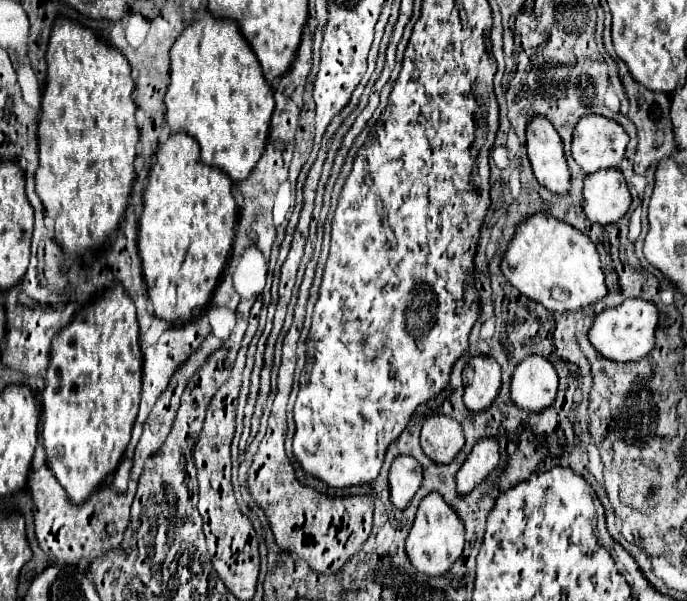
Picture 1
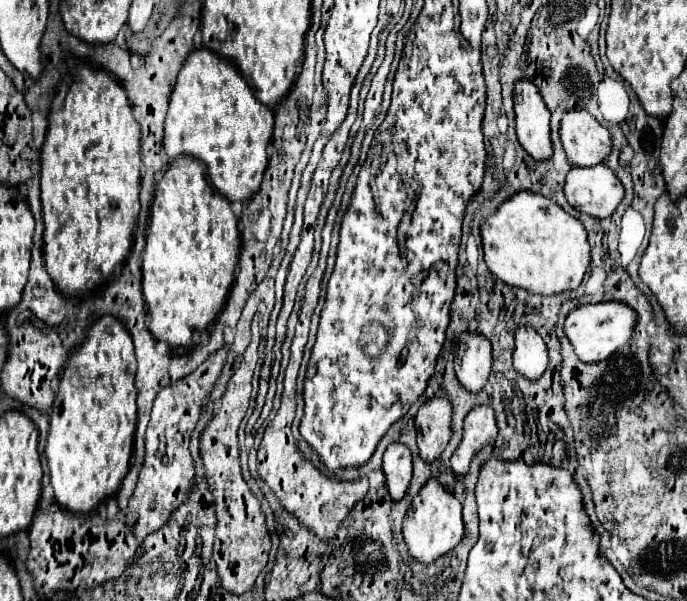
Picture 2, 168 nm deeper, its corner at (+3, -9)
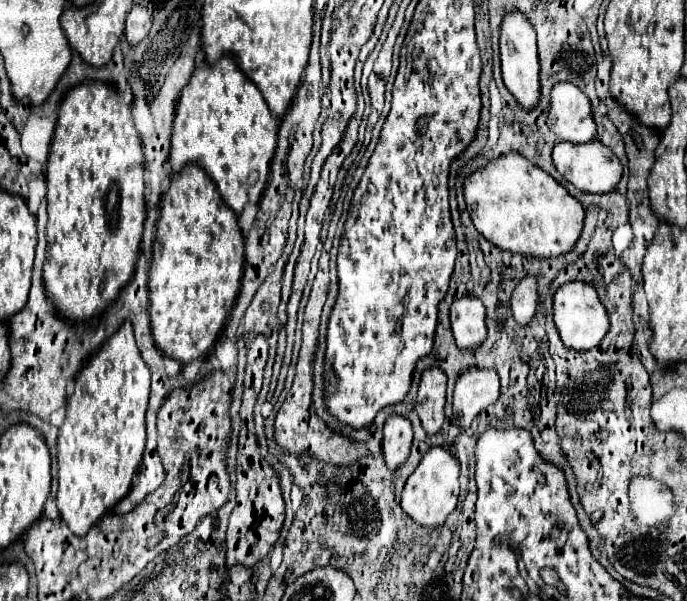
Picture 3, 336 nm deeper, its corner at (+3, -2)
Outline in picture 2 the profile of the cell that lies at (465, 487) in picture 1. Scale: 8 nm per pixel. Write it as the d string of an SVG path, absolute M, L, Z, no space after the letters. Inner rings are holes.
M475 406L463 420L463 438L451 456L451 468L457 476L467 474L473 454L487 442L497 438L495 410L491 406Z

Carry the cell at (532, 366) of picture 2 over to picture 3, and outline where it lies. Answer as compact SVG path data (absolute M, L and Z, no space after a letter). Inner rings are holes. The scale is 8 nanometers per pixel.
M527 275L513 291L511 297L511 311L515 323L525 329L533 323L535 311L537 311L537 283L533 275Z

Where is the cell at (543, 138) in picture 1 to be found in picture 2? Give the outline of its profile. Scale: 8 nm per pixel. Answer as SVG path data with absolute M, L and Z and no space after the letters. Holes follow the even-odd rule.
M523 76L515 80L515 130L521 146L535 160L547 160L551 156L549 136L549 110L531 78Z

